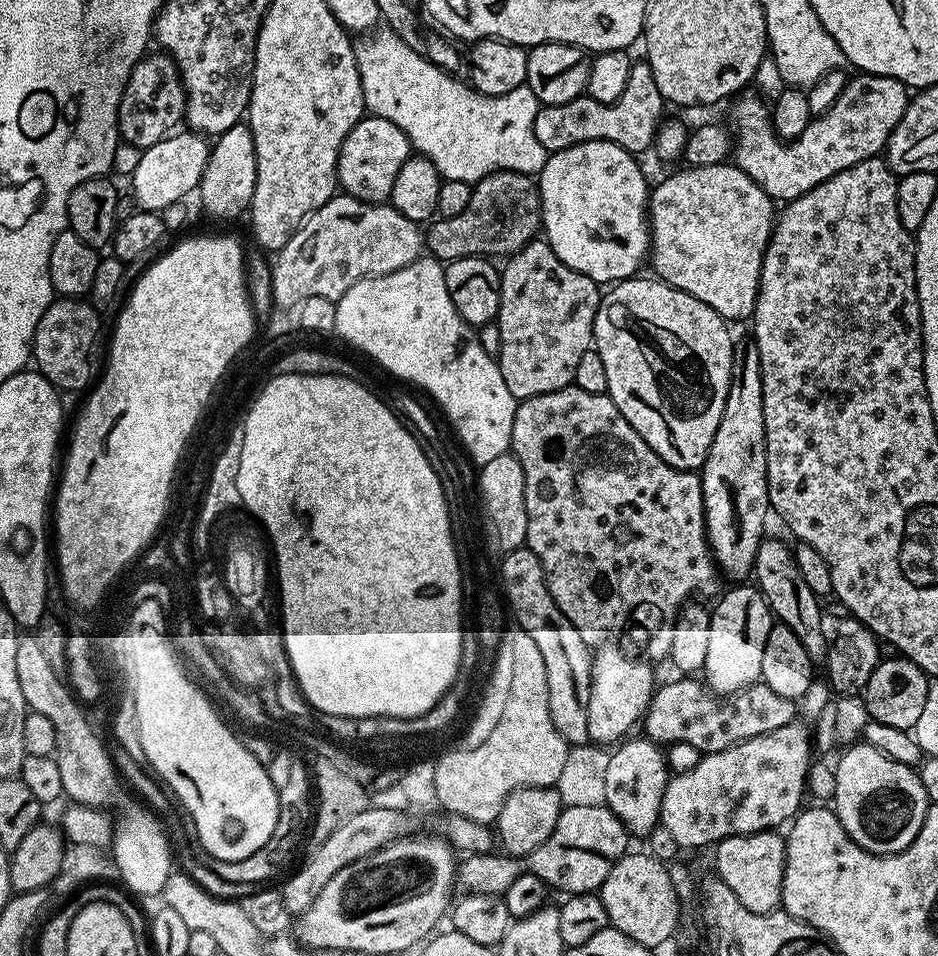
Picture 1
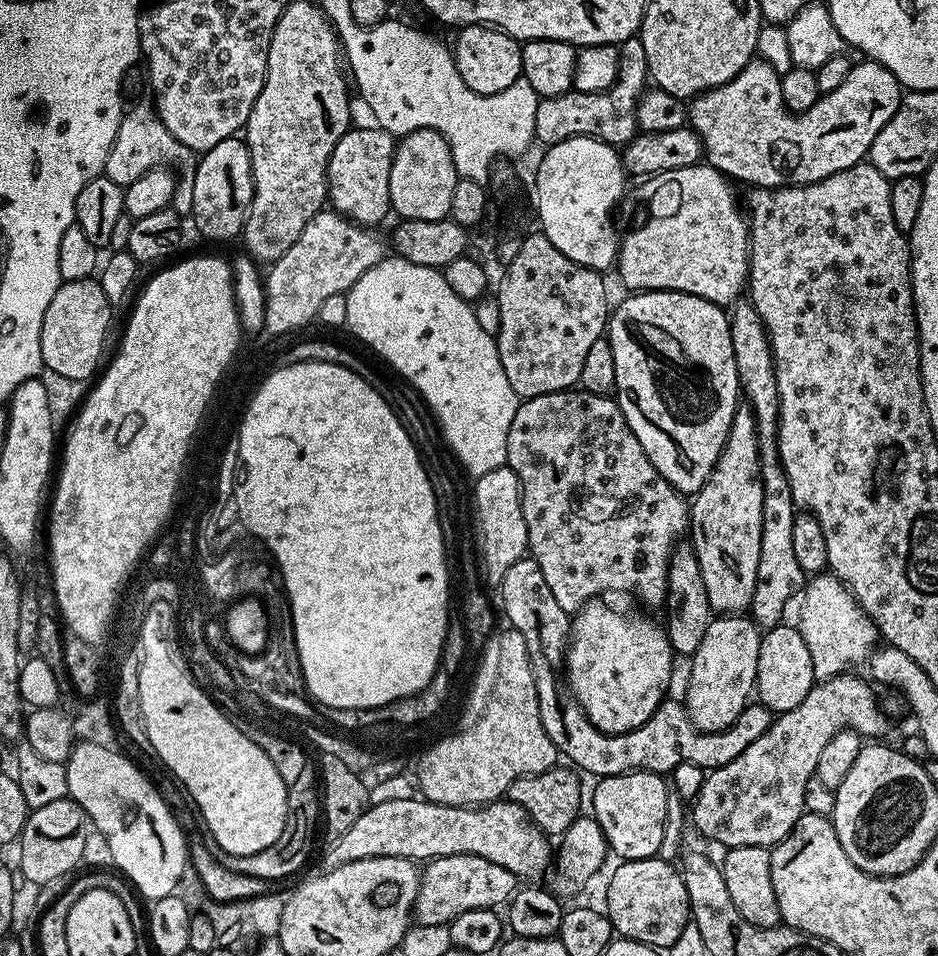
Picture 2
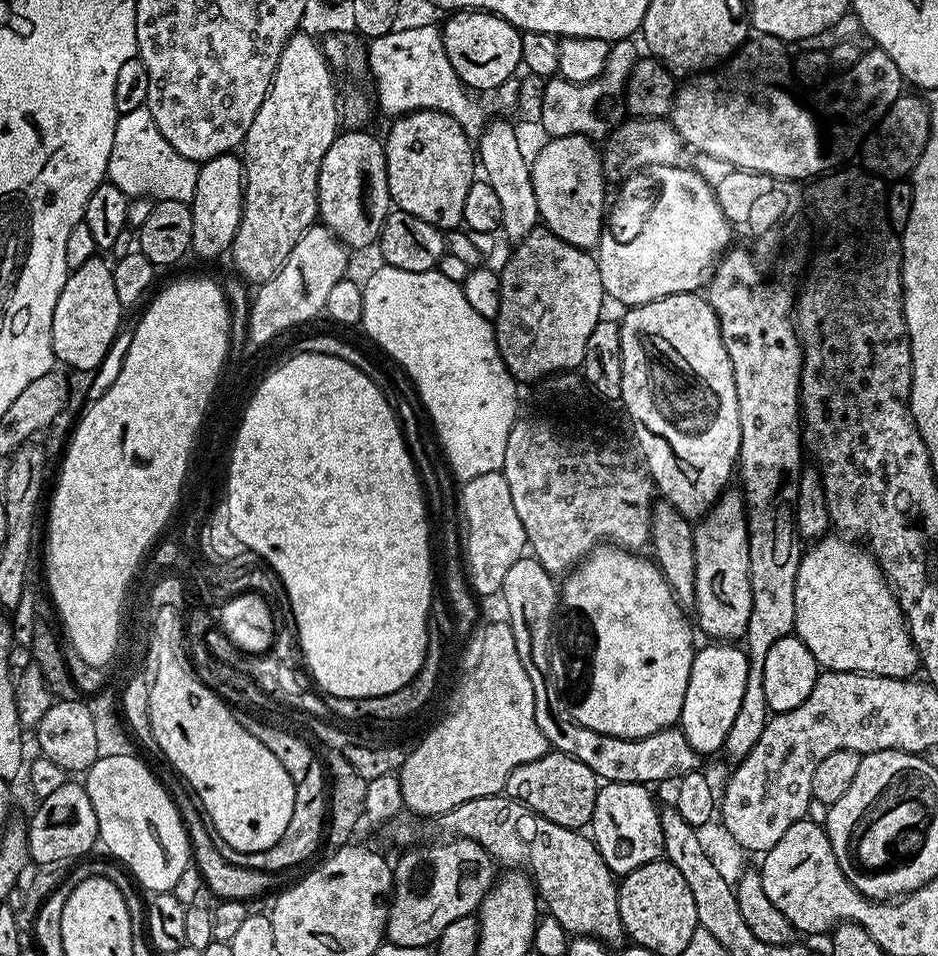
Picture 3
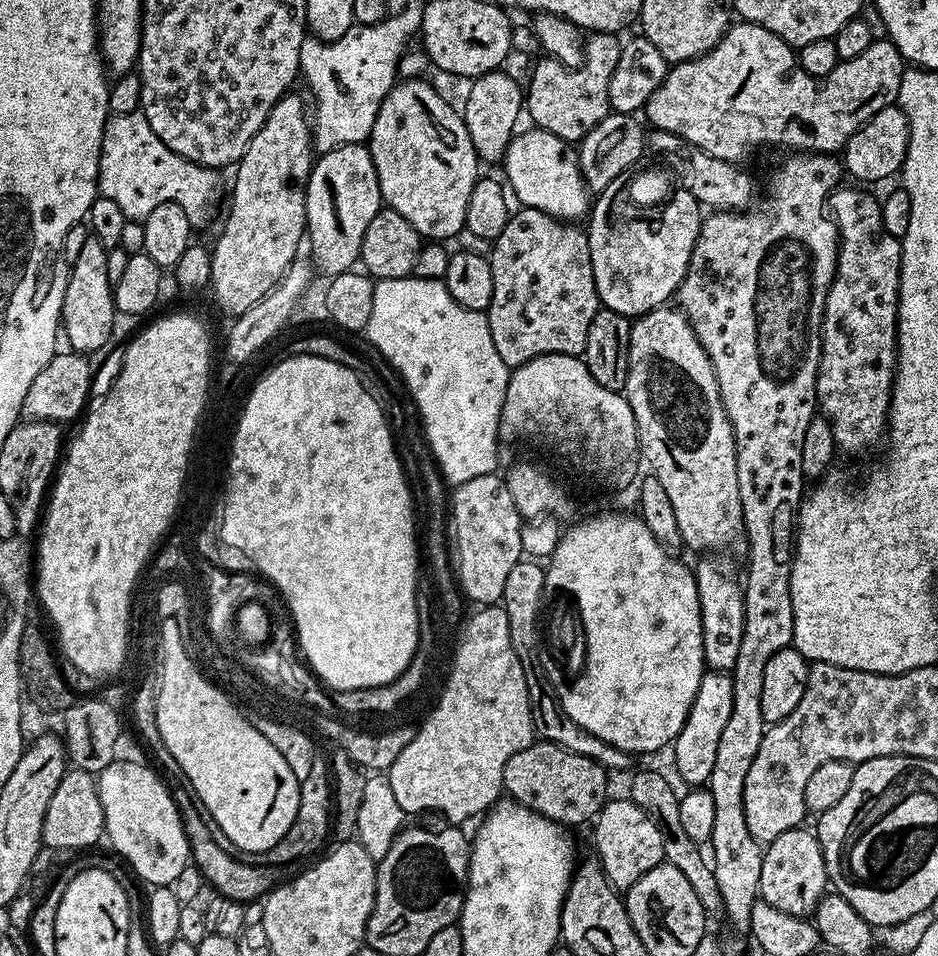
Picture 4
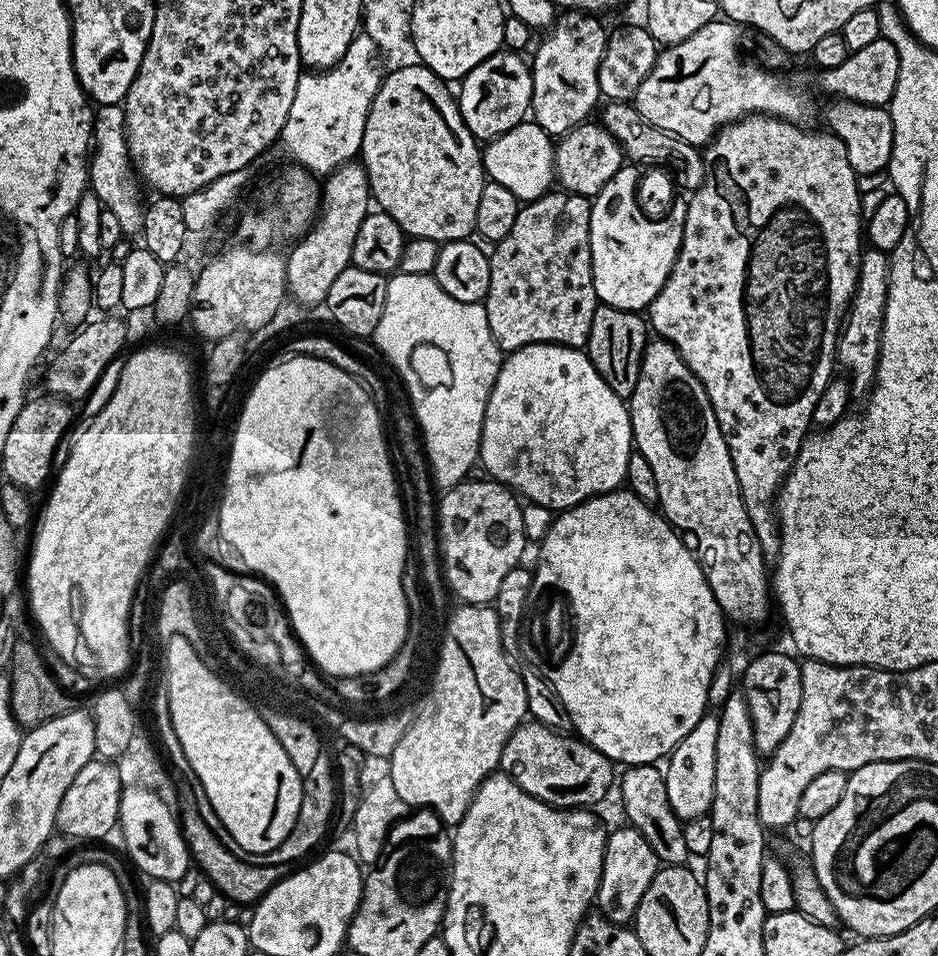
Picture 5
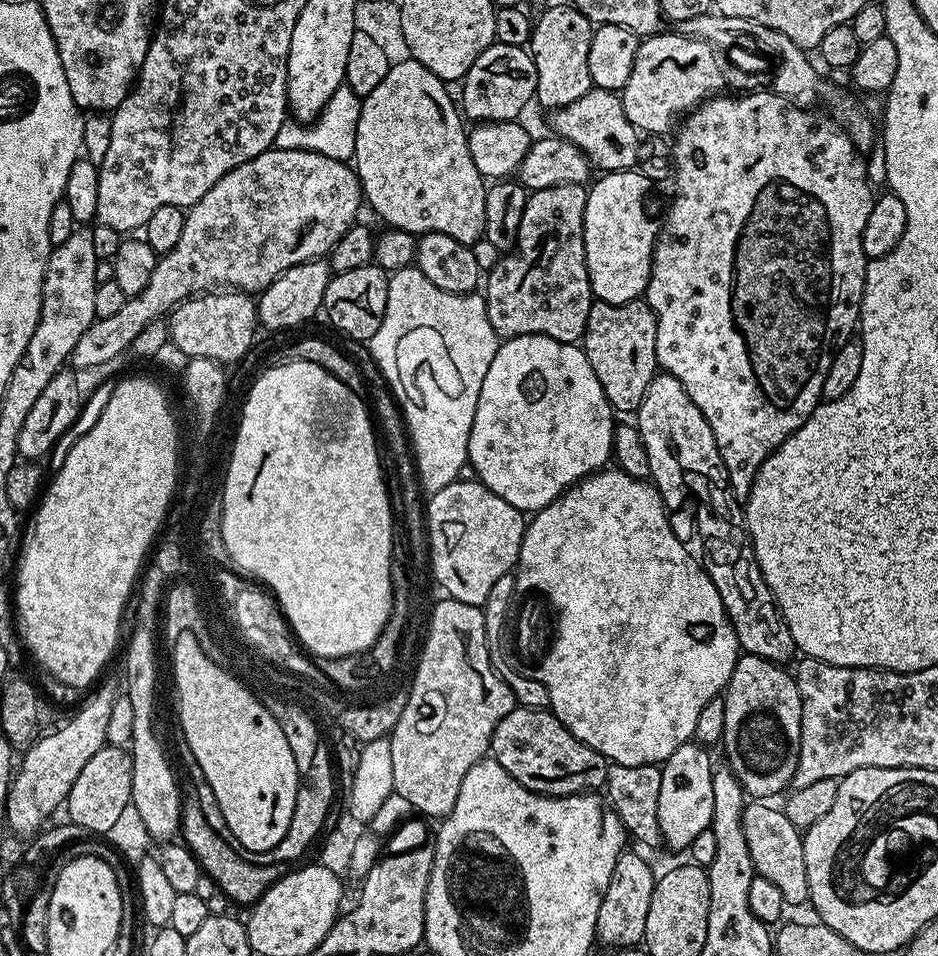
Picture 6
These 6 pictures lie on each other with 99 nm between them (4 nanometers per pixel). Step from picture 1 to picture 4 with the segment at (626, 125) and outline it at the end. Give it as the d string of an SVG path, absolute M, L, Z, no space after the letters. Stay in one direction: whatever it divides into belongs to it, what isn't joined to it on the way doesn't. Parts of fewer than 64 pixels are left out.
M593 32L584 42L584 64L577 68L562 66L551 58L535 61L536 69L526 82L526 107L533 115L535 127L546 130L565 142L584 139L610 111L608 95L614 66L618 66L621 37L615 32Z

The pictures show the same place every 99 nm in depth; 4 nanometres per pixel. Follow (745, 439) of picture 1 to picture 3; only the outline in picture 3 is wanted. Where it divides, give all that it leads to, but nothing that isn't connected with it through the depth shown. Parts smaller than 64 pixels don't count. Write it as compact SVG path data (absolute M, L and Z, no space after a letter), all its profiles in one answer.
M724 491L709 512L695 525L694 590L696 591L695 623L712 642L736 642L748 631L752 613L750 586L750 542L748 514L743 491Z

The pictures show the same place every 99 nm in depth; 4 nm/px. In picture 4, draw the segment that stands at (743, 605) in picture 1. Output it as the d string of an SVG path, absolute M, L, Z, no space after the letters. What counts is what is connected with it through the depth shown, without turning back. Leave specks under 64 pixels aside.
M705 671L698 686L698 694L690 706L690 714L671 745L670 753L676 759L676 772L688 786L707 785L714 770L714 754L718 754L718 738L730 718L730 706L734 706L734 686L728 672Z

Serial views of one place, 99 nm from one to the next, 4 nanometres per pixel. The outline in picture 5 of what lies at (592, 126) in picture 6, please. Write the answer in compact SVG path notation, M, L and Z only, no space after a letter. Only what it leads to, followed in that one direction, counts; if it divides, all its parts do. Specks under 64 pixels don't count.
M608 102L603 108L603 126L620 143L620 149L624 151L629 161L637 160L632 162L637 165L644 164L640 166L666 166L677 189L695 190L704 183L706 165L701 149L697 145L672 136L666 130L658 130L658 126L646 122L646 118L642 118L642 114L638 114L638 110L631 103Z

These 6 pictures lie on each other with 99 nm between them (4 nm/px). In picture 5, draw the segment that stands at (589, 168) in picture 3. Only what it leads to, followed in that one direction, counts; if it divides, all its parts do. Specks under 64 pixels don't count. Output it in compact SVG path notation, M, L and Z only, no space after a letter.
M523 122L483 145L484 174L491 183L506 186L517 200L537 200L554 184L554 140L542 126Z

